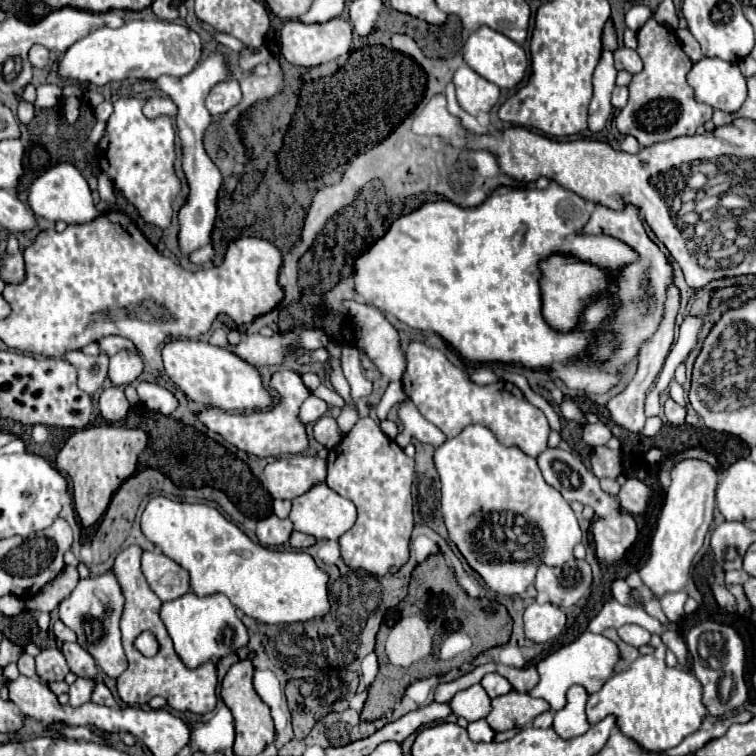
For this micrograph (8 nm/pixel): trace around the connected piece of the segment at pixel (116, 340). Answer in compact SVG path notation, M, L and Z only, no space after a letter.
M106 337L106 339L100 339L98 343L100 343L102 351L104 351L108 357L116 355L116 353L122 351L122 349L126 349L126 351L130 351L130 353L136 353L134 343L128 341L126 337Z

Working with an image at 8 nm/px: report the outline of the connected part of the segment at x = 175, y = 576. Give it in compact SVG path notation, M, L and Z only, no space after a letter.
M144 551L142 573L160 601L172 601L190 591L188 573L164 553Z

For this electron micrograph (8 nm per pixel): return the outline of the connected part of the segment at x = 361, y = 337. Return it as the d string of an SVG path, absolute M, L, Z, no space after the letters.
M342 301L342 305L348 309L352 315L352 323L356 327L356 347L362 349L370 361L378 367L378 371L388 379L388 381L400 381L406 369L406 355L400 347L400 335L398 331L388 323L388 319L374 307L362 305L356 301Z

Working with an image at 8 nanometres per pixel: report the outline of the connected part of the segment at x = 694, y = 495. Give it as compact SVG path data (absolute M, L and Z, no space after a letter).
M700 459L680 461L672 467L672 483L666 489L666 501L658 517L656 533L652 537L652 551L646 565L638 571L640 579L658 597L670 591L682 591L688 581L690 563L704 543L712 523L714 491L718 485L716 469Z

